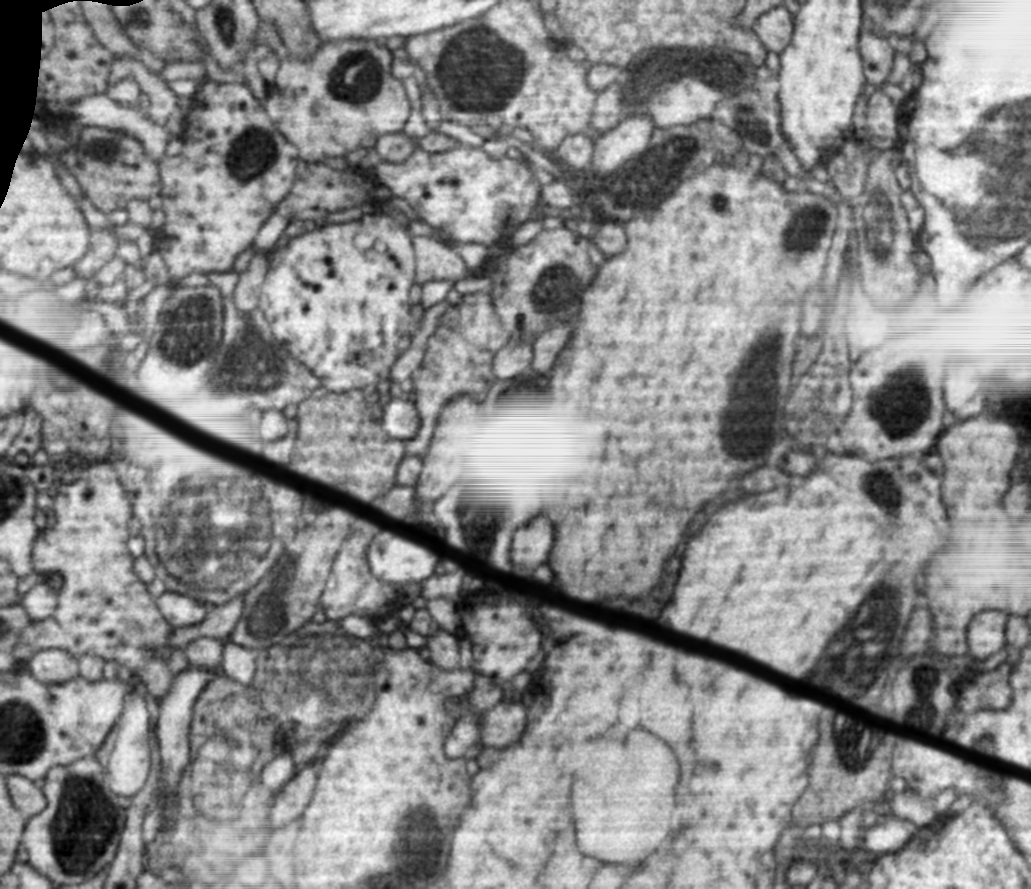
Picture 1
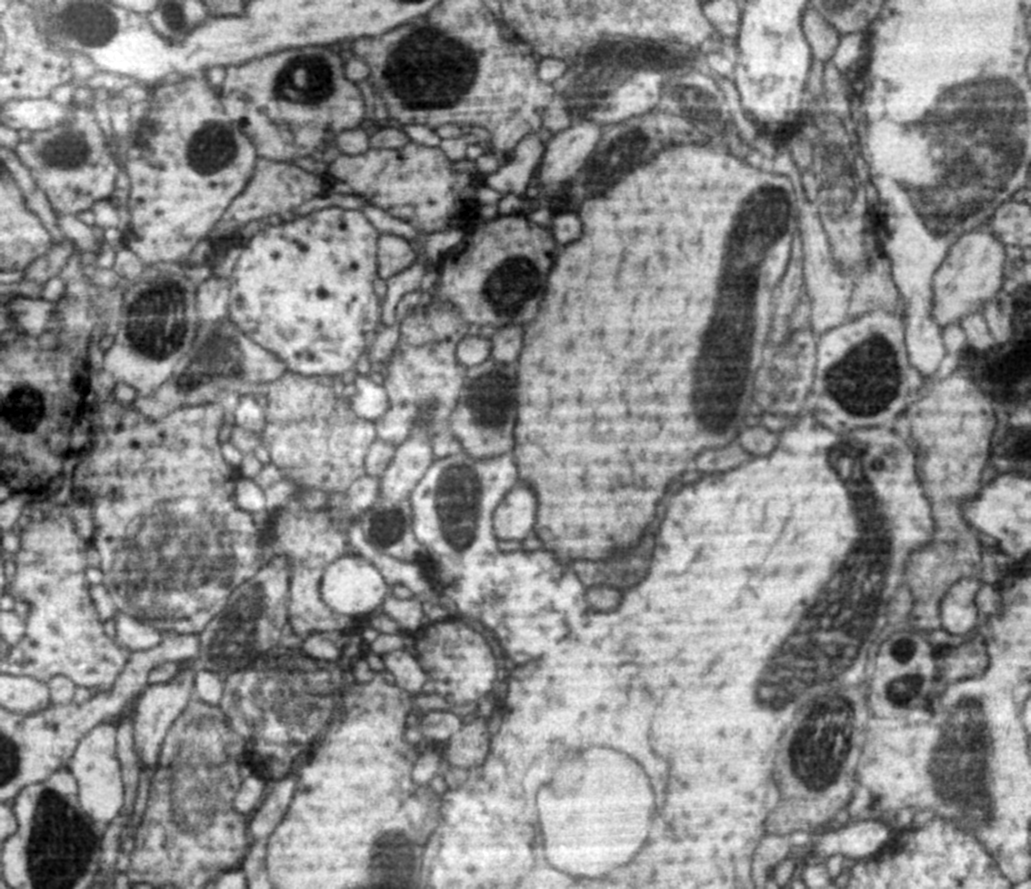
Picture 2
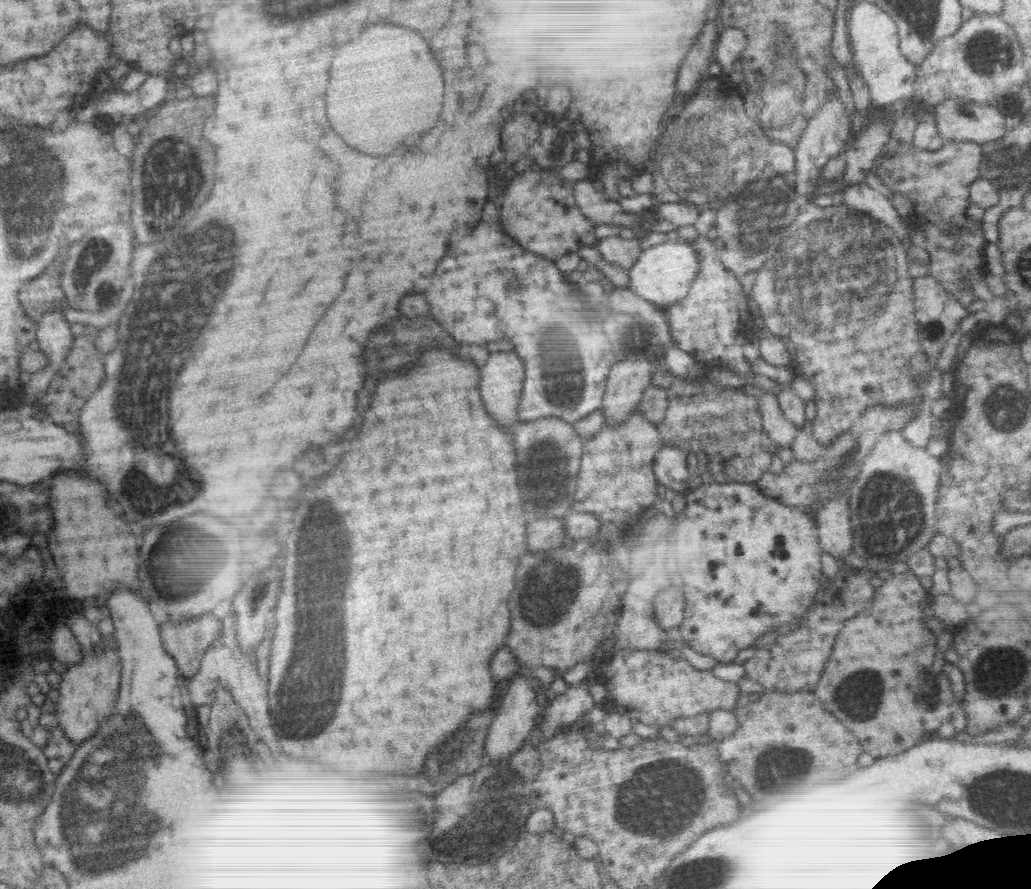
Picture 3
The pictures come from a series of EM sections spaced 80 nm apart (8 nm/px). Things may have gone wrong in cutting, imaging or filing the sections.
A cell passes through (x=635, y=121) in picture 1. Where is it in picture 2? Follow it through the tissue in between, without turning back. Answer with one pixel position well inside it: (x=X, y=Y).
(x=566, y=153)

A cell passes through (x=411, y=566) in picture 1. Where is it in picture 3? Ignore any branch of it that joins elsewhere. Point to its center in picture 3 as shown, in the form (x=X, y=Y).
(x=661, y=274)

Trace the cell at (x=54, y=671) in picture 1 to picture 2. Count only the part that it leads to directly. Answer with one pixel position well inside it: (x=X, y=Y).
(x=24, y=694)

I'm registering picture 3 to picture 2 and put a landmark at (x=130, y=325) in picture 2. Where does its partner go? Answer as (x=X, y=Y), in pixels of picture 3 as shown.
(x=914, y=506)

